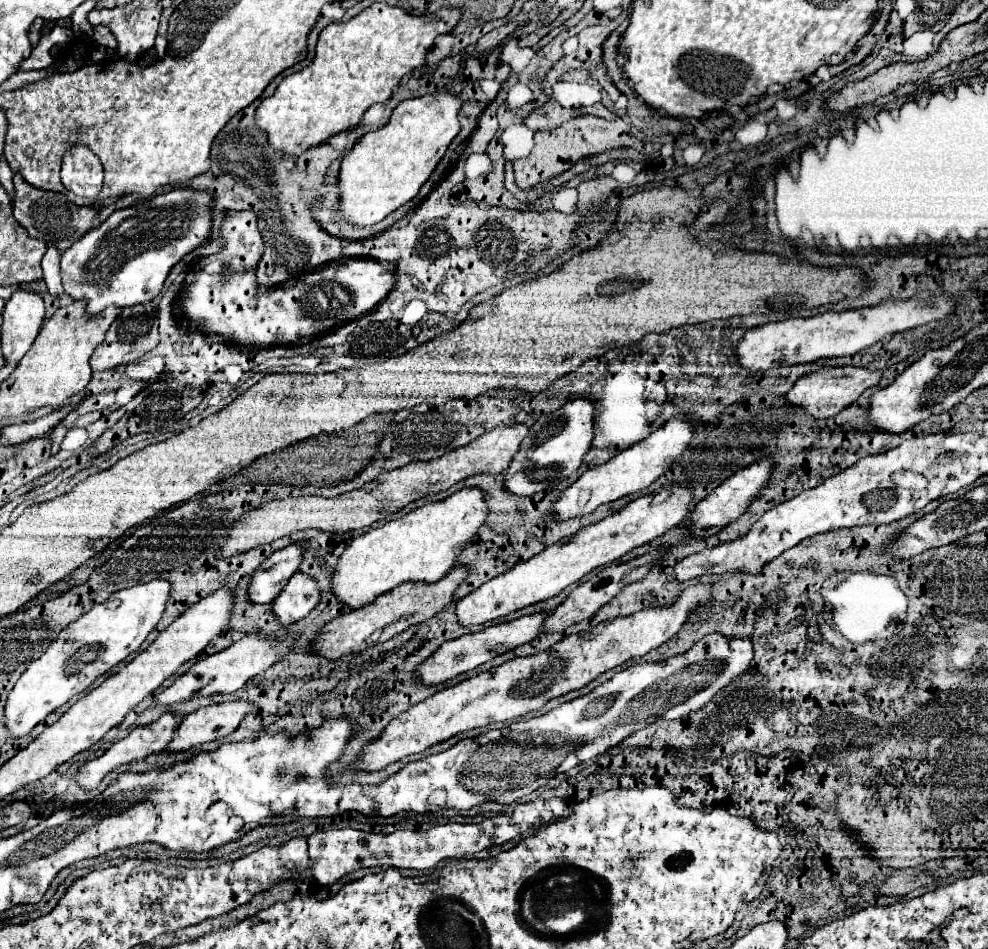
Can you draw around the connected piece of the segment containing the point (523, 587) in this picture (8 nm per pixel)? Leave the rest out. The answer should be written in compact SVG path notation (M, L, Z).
M672 484L668 490L670 490L668 498L654 498L654 494L648 494L632 500L620 512L614 512L612 516L596 524L584 526L576 534L548 546L546 550L532 556L530 560L520 562L512 570L488 580L486 584L482 584L478 590L470 592L456 604L456 614L460 624L464 626L484 624L502 618L510 612L516 612L524 606L536 604L540 600L548 600L560 594L566 586L584 578L588 572L612 564L614 560L622 558L626 552L652 542L672 526L684 522L694 504L692 490L684 484Z

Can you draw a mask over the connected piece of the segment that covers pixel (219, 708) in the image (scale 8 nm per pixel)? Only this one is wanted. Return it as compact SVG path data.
M232 700L200 708L182 720L174 740L166 746L166 750L180 752L202 742L224 738L234 732L244 716L252 710L254 704L250 700Z

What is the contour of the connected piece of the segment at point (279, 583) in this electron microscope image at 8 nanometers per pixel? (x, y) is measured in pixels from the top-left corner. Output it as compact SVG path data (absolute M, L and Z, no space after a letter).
M292 542L290 546L276 550L252 576L250 598L260 604L268 604L282 592L292 574L298 572L302 558L306 554L304 544Z

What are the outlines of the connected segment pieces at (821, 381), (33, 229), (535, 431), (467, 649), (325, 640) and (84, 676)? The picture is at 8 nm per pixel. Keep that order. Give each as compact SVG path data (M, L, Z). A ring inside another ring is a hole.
M834 366L834 368L820 368L812 374L802 376L794 388L786 394L786 400L796 406L804 406L812 418L832 418L842 412L846 406L854 404L860 394L868 388L874 388L882 378L882 372L862 368L862 366Z
M18 172L14 174L14 198L12 198L12 208L14 208L14 218L28 230L30 236L42 240L42 242L54 242L60 250L70 248L76 240L80 240L82 234L86 234L92 228L94 216L98 214L98 206L76 206L66 200L64 194L58 192L44 192L34 186L30 186Z
M576 398L566 402L562 408L542 414L530 428L530 434L522 442L522 448L506 470L504 486L508 492L518 496L530 496L540 490L556 486L560 480L570 478L584 462L592 440L594 440L594 416L596 408L592 400Z
M536 612L536 614L526 614L522 618L516 618L516 620L510 620L510 622L502 622L502 624L496 624L496 626L488 626L484 628L482 632L476 632L476 634L466 634L466 636L460 636L456 640L450 640L446 644L442 644L428 660L422 662L422 666L418 668L418 674L420 678L424 680L424 684L442 684L462 672L468 672L488 660L492 660L494 656L498 654L504 654L508 650L514 650L516 646L522 646L526 642L532 642L534 638L538 638L542 634L542 626L546 622L546 618L550 616L550 612Z
M458 564L438 582L432 582L432 584L406 582L402 586L396 586L394 590L378 596L378 600L374 600L374 604L352 610L350 614L340 616L338 620L332 620L332 624L326 624L314 644L314 650L318 654L334 660L334 658L342 658L346 654L362 652L378 642L386 642L392 636L404 632L406 628L420 624L420 622L436 616L442 608L446 608L452 602L454 590L458 588L458 584L462 584L468 578L468 574L470 574L470 566Z
M156 578L152 582L114 592L106 602L94 606L76 622L68 624L50 648L28 666L8 694L4 724L10 734L14 738L26 736L50 712L66 704L72 696L84 692L100 674L136 652L160 622L170 600L170 590L172 584L168 580Z

